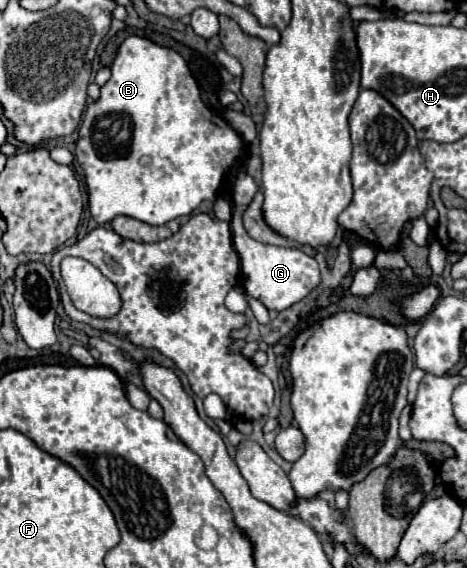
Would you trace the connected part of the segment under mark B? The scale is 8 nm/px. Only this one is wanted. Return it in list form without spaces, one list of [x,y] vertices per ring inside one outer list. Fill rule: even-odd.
[[[129,36],[117,50],[111,64],[111,78],[101,86],[99,98],[87,104],[75,158],[85,172],[89,212],[97,224],[107,224],[123,214],[159,226],[173,218],[187,216],[203,200],[213,200],[223,172],[235,162],[241,148],[243,140],[239,132],[203,104],[187,62],[173,48],[159,46],[149,38]]]

